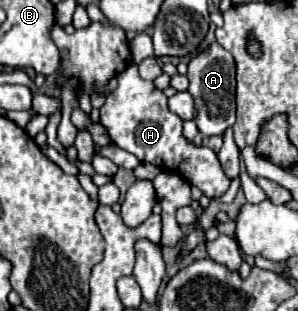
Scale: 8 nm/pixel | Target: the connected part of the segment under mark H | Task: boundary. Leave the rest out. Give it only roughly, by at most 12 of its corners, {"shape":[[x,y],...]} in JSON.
{"shape":[[136,64],[100,108],[114,144],[208,198],[226,178]]}

